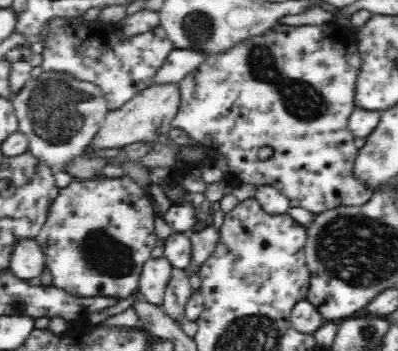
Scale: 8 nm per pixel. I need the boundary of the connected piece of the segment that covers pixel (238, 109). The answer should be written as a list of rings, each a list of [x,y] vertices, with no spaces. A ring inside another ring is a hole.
[[[334,21],[322,25],[291,26],[277,24],[265,30],[262,34],[247,36],[237,45],[227,49],[225,53],[211,53],[205,61],[188,73],[180,82],[180,108],[177,115],[172,119],[172,127],[180,127],[192,137],[193,141],[201,143],[204,147],[209,163],[218,167],[223,173],[231,173],[237,177],[240,183],[251,185],[272,185],[290,200],[290,207],[298,207],[310,211],[313,214],[321,214],[325,211],[336,209],[340,206],[357,206],[369,201],[373,191],[354,179],[352,166],[354,158],[357,157],[358,148],[355,146],[355,135],[347,129],[347,119],[355,111],[357,105],[354,103],[354,86],[357,83],[358,66],[361,65],[361,56],[357,48],[353,48],[351,41],[353,37],[344,28],[338,26]],[[261,147],[271,147],[275,155],[269,161],[261,161],[255,157],[255,153]]]

